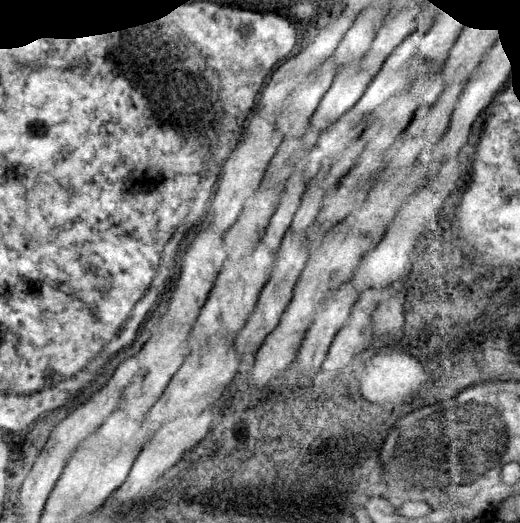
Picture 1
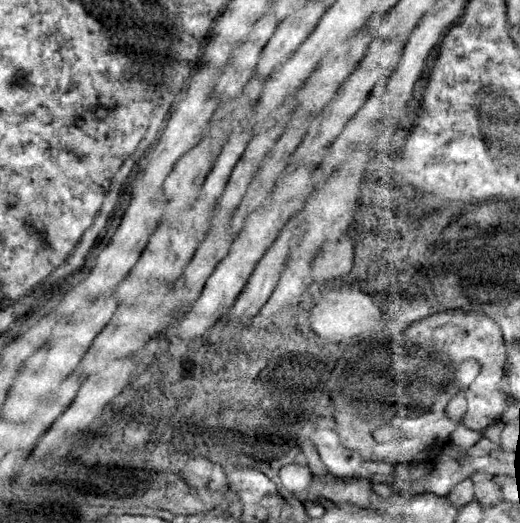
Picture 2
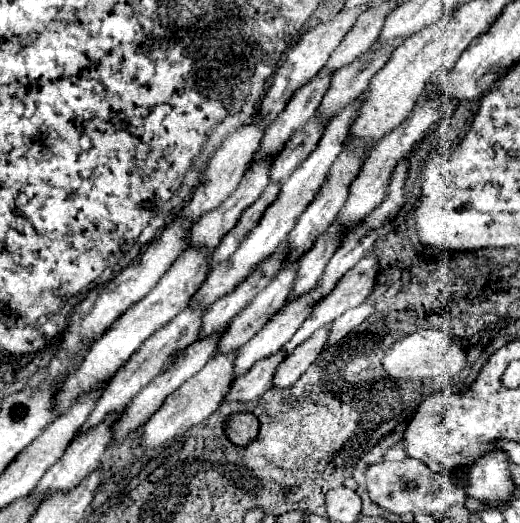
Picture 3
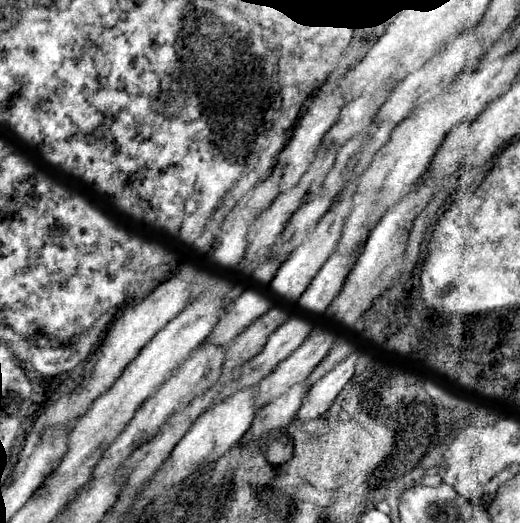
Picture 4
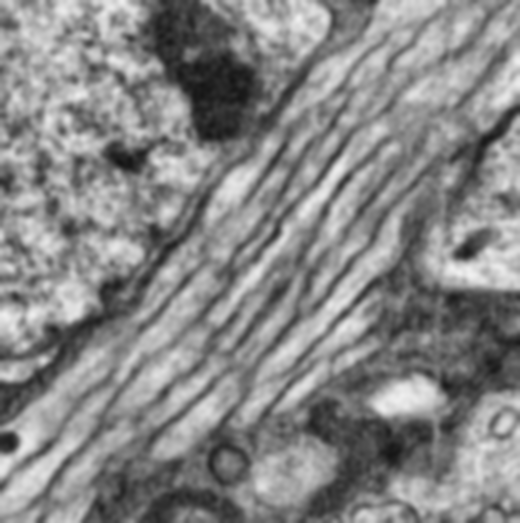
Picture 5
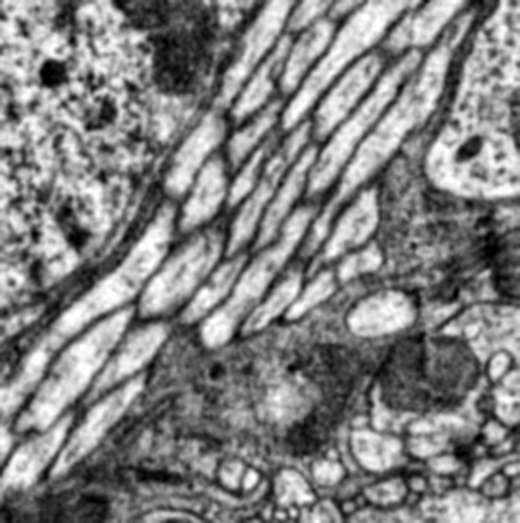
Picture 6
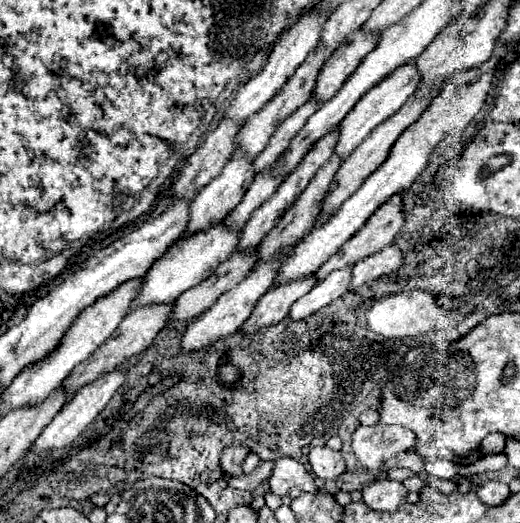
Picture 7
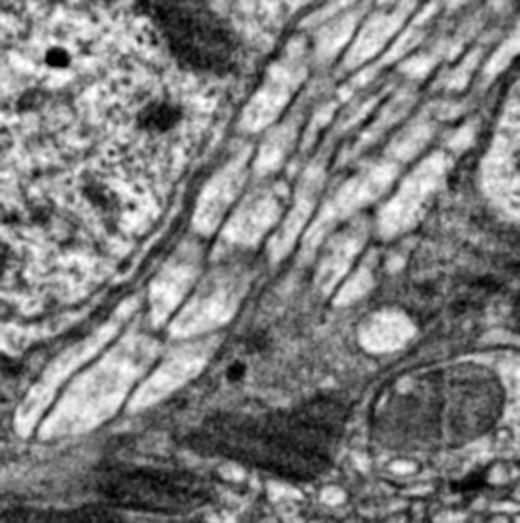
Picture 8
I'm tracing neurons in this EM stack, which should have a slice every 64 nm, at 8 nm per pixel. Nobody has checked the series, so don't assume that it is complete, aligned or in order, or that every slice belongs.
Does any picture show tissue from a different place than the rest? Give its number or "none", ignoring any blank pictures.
none

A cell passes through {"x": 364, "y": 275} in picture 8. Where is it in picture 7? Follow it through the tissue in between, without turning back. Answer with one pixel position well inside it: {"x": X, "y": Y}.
{"x": 337, "y": 283}

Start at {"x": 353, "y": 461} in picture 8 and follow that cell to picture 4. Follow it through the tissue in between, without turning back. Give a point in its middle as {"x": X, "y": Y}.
{"x": 441, "y": 517}

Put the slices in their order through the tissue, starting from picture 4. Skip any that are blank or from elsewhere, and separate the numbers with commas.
4, 3, 5, 7, 6, 2, 1, 8

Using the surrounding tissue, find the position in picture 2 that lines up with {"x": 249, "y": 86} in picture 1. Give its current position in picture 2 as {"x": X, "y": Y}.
{"x": 204, "y": 15}

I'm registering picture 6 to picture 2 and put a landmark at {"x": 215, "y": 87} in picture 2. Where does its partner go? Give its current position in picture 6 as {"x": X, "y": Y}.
{"x": 247, "y": 81}

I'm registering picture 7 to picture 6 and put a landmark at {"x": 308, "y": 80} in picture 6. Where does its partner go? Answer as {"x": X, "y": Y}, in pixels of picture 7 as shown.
{"x": 356, "y": 69}

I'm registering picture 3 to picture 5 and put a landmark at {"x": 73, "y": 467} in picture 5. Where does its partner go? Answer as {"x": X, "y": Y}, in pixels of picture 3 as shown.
{"x": 84, "y": 434}

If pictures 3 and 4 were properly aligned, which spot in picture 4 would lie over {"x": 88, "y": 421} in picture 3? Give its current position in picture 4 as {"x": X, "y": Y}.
{"x": 118, "y": 443}

